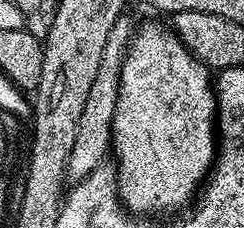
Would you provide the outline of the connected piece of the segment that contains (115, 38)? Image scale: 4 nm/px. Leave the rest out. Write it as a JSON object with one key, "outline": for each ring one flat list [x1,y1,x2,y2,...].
{"outline":[[123,16,116,20,116,24,112,24,112,32,108,32,104,52,100,55,100,68,96,68,96,76,92,79,88,100,84,100,80,128,76,128,76,141,72,144,71,155,66,165,67,177,71,181,82,181,87,178,109,155,112,146,112,120,116,116,116,100,120,92,122,65,126,60,126,52,132,45,135,31,136,22,133,22,129,16]]}

